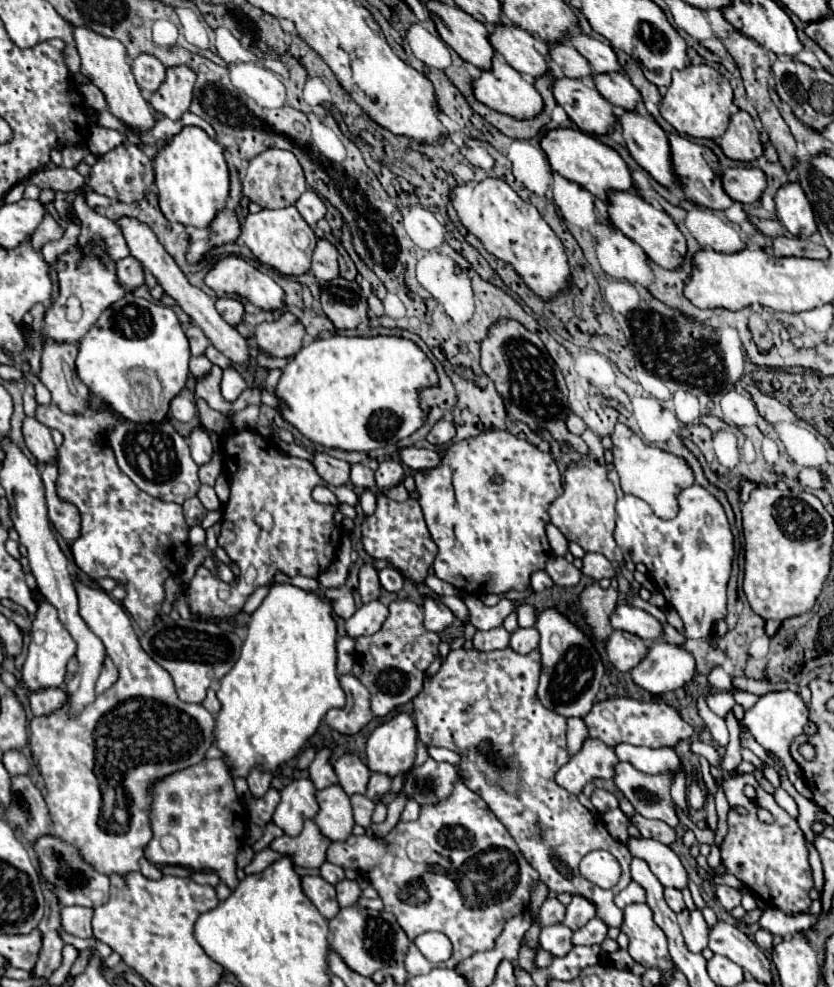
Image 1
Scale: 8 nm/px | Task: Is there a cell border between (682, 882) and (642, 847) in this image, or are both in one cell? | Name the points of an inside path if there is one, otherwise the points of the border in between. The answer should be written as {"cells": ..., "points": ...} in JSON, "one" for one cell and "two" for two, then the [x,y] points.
{"cells":"one","points":[[675,866]]}

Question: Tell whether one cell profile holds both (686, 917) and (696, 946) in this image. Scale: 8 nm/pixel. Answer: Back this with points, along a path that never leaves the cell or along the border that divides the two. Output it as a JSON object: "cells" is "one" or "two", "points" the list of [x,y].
{"cells":"one","points":[[687,930]]}

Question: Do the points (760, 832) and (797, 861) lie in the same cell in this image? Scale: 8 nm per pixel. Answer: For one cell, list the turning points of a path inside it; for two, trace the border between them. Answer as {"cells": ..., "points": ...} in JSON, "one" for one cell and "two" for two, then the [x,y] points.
{"cells":"one","points":[[773,846],[795,855]]}

